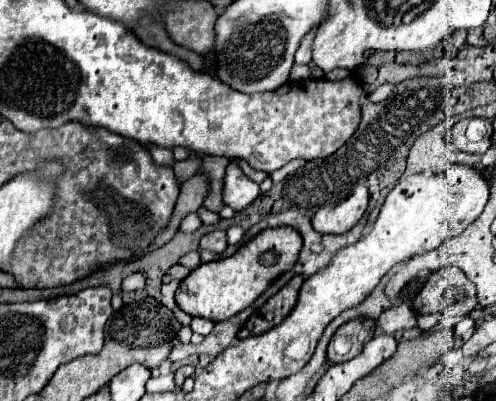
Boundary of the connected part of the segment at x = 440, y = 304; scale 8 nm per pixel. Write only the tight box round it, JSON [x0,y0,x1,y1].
[414,266,478,316]

